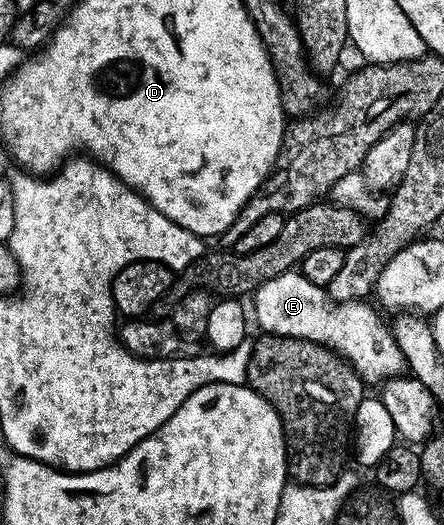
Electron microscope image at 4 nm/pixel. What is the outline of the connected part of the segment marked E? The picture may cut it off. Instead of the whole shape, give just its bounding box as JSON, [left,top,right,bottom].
[251,270,406,385]

